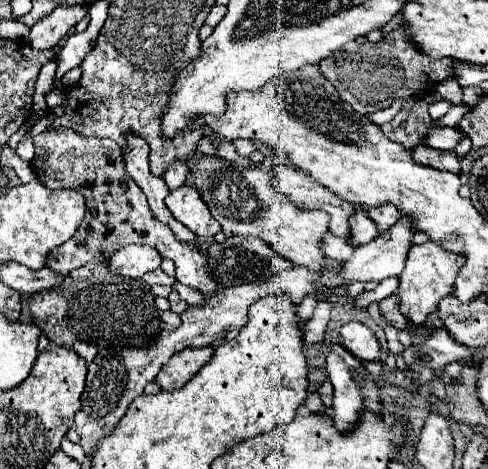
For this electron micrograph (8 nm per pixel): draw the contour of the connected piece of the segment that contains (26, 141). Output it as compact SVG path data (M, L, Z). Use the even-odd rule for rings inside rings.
M25 136L25 138L23 138L21 142L19 142L19 146L17 146L17 156L29 162L29 160L33 158L33 154L35 154L35 146L33 146L33 138Z

